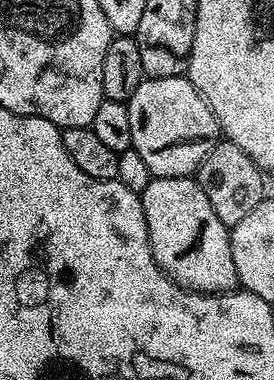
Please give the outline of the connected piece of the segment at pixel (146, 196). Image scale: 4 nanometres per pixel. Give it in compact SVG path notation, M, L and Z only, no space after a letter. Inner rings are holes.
M195 177L153 178L140 193L140 203L146 216L148 243L152 245L154 260L173 282L184 290L195 290L197 294L227 294L237 289L234 256L230 252L230 227L218 220Z

